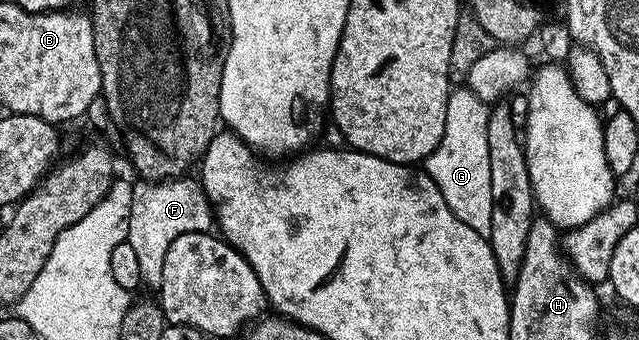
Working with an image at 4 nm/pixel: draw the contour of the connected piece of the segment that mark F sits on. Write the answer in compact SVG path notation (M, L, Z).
M192 176L172 180L132 183L131 215L128 218L128 238L131 250L138 257L142 283L153 290L160 289L167 249L177 236L187 233L209 232L213 226L213 206L202 190L200 181Z

